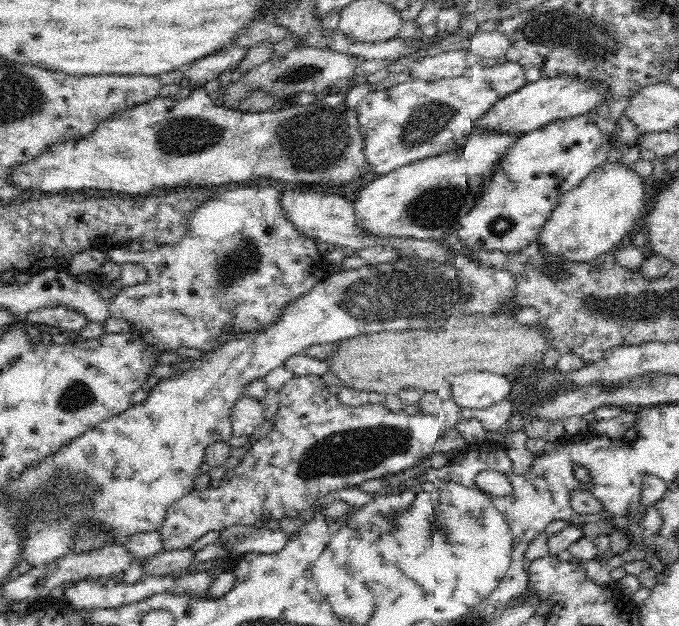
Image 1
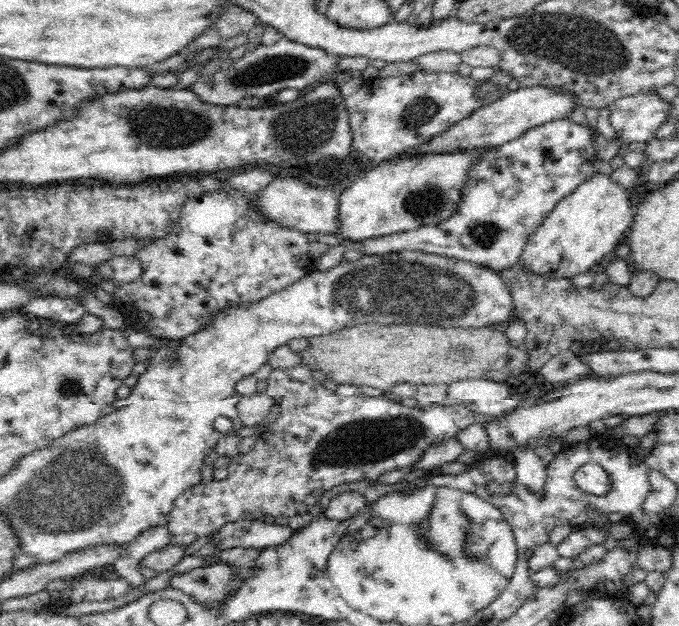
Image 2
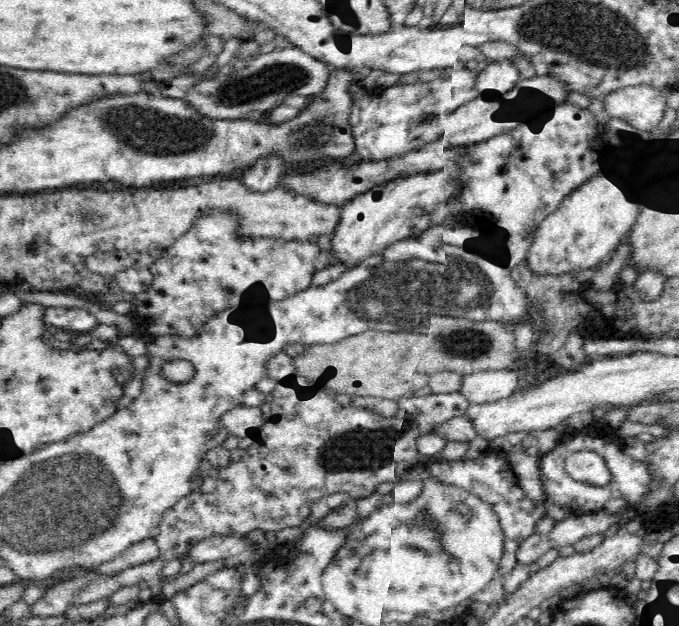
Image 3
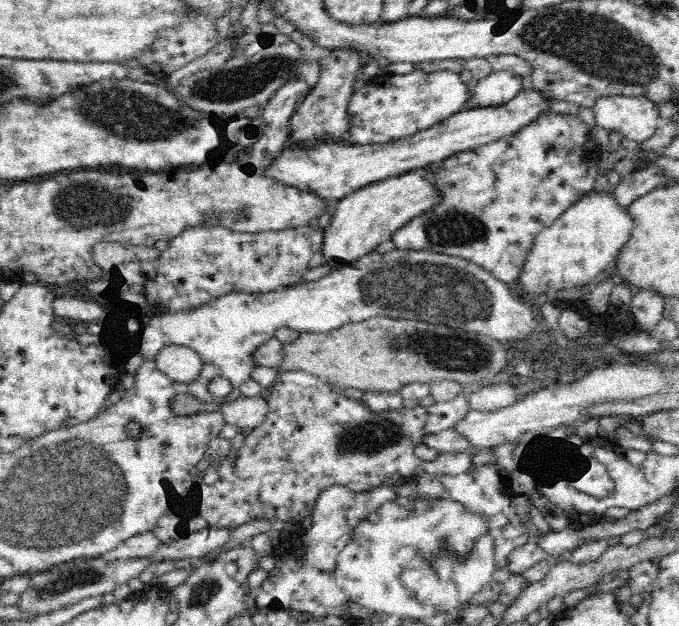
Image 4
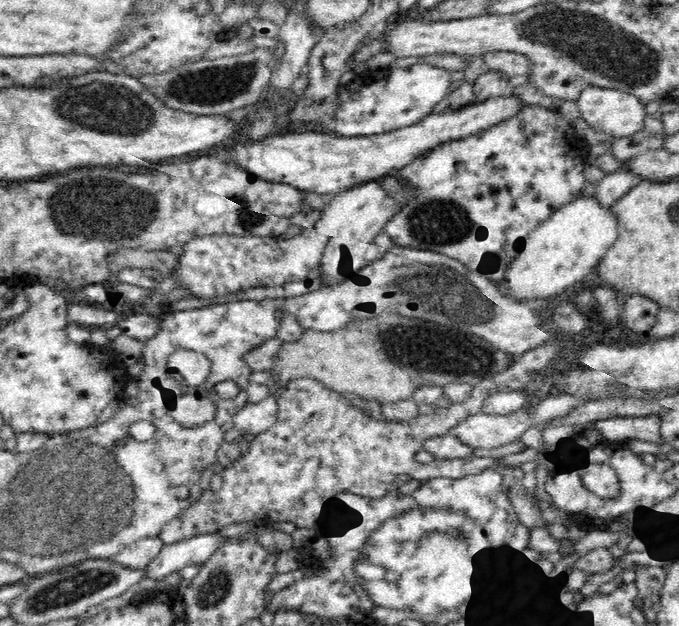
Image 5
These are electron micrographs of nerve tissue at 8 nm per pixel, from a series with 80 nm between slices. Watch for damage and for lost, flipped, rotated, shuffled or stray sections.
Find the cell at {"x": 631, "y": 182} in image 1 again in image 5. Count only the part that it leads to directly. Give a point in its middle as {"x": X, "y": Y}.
{"x": 565, "y": 249}

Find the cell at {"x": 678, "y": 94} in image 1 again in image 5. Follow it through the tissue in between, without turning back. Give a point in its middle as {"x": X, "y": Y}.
{"x": 607, "y": 110}

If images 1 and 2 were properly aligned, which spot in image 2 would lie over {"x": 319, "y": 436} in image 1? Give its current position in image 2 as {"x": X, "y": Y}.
{"x": 328, "y": 428}

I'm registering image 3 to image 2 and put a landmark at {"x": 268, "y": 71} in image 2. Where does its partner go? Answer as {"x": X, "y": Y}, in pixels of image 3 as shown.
{"x": 276, "y": 80}

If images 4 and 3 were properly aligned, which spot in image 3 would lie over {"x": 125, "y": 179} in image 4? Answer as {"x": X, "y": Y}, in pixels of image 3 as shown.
{"x": 124, "y": 189}

